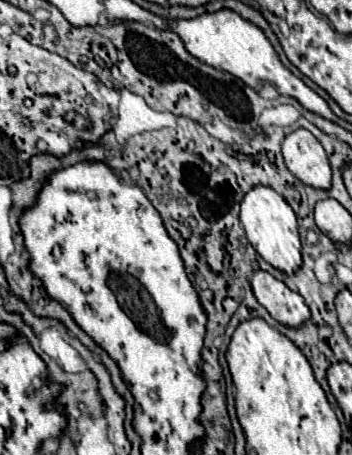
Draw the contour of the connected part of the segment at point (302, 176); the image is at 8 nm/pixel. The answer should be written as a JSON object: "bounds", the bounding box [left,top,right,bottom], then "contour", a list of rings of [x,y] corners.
{"bounds":[282,129,330,189],"contour":[[[296,129],[284,137],[282,155],[292,171],[302,183],[326,189],[330,187],[330,165],[324,147],[308,129]]]}

